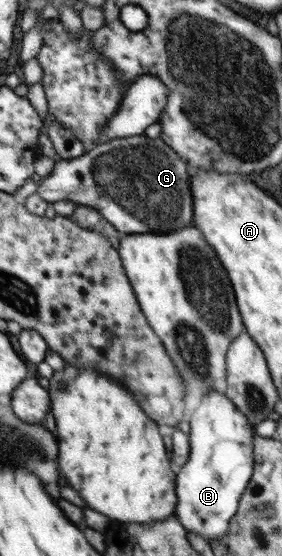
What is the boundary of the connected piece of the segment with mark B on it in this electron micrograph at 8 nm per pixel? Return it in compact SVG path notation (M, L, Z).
M212 390L202 398L202 403L190 417L189 457L176 475L176 503L174 516L186 530L192 530L209 540L226 534L231 518L236 514L242 494L253 475L253 439L255 432L248 417L240 412L226 394Z

